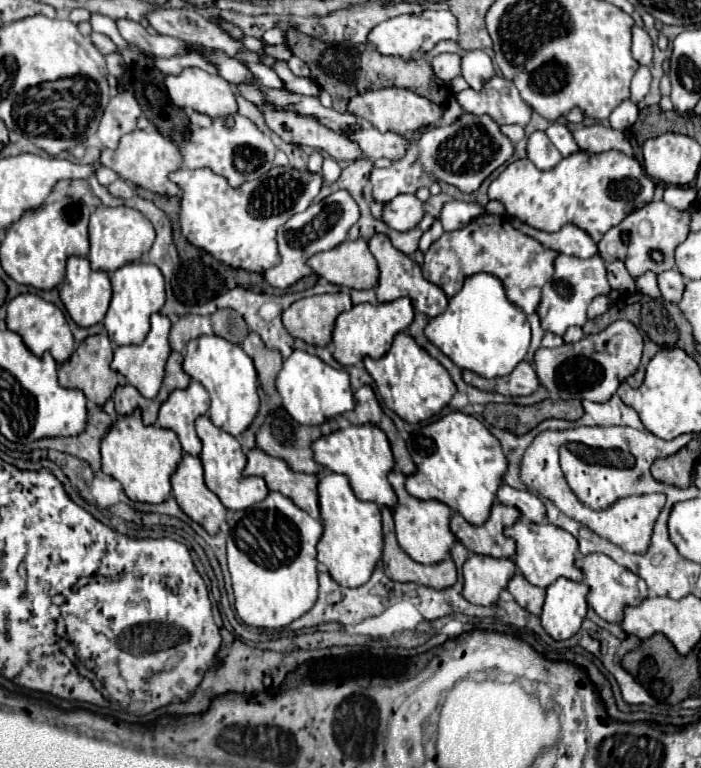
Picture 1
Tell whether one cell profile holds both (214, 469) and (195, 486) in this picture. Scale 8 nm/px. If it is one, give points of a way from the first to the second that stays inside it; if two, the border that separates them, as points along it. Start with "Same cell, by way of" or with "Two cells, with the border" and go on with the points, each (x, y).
Two cells, with the border (199, 456), (204, 467), (204, 480), (207, 487), (219, 497), (221, 503), (229, 511)

